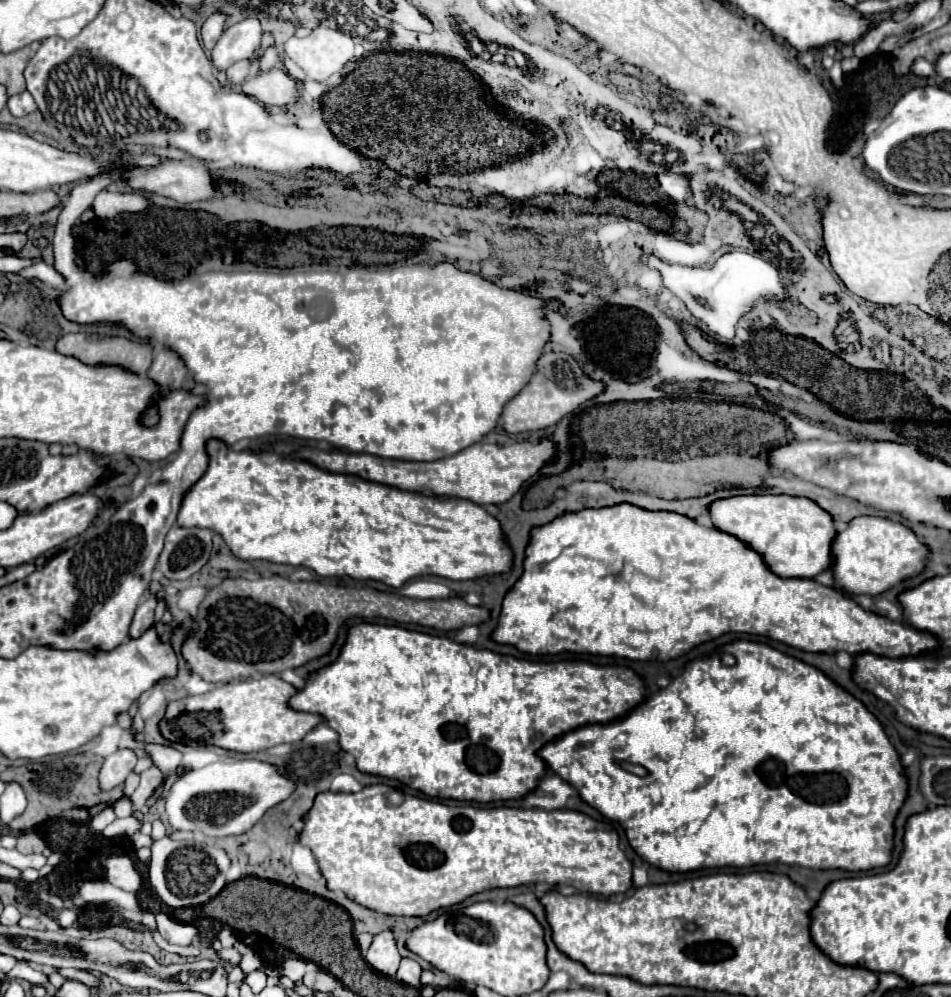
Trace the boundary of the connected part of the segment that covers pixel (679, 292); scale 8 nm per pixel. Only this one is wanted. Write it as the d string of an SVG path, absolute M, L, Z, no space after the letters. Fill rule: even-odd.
M730 250L724 252L710 268L690 268L666 264L654 254L642 254L640 264L660 272L664 286L682 300L686 310L698 320L704 332L712 334L716 340L730 344L736 332L736 324L744 314L748 314L760 300L776 300L780 304L790 302L788 286L782 282L780 272L774 264L760 258L758 254Z

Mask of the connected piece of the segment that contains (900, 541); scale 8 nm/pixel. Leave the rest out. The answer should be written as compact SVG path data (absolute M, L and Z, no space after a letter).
M860 516L852 518L848 528L834 536L830 554L830 572L836 588L842 588L848 594L876 596L900 580L920 574L924 570L928 548L920 544L916 534L900 522L876 516Z

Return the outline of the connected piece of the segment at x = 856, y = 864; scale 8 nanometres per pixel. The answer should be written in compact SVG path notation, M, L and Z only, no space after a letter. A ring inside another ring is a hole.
M734 640L722 646L724 652L736 658L734 666L724 666L718 656L706 654L686 664L684 672L676 676L666 688L658 690L652 696L646 696L636 708L632 708L626 716L616 718L606 724L586 724L576 730L566 732L564 736L544 744L538 754L544 760L546 768L568 782L580 798L596 808L608 820L618 822L624 828L628 844L634 852L648 864L666 870L666 872L690 872L700 868L722 868L722 866L756 866L756 864L790 864L812 870L828 870L842 868L850 872L872 870L886 866L892 856L892 838L894 828L892 822L906 800L908 784L904 776L904 768L900 758L884 734L882 724L870 714L860 700L850 696L846 690L836 686L828 676L824 676L814 666L808 666L792 656L786 656L766 644L750 642L750 640ZM616 760L624 760L630 764L638 764L646 770L646 776L636 776L632 772L616 766Z

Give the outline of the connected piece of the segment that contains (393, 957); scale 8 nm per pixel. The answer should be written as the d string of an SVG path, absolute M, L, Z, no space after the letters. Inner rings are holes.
M384 930L378 936L374 936L374 942L372 942L372 946L370 946L370 950L366 952L364 958L366 958L366 964L372 970L376 970L382 976L396 980L400 954L398 954L398 948L396 948L394 934L390 930Z

